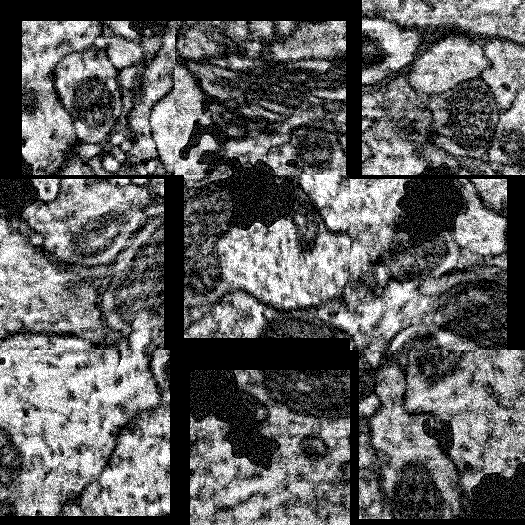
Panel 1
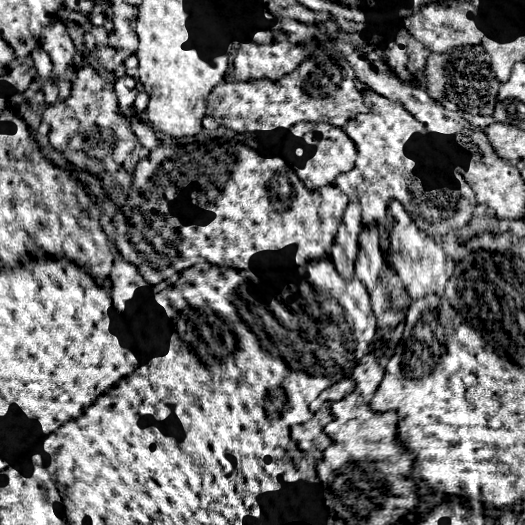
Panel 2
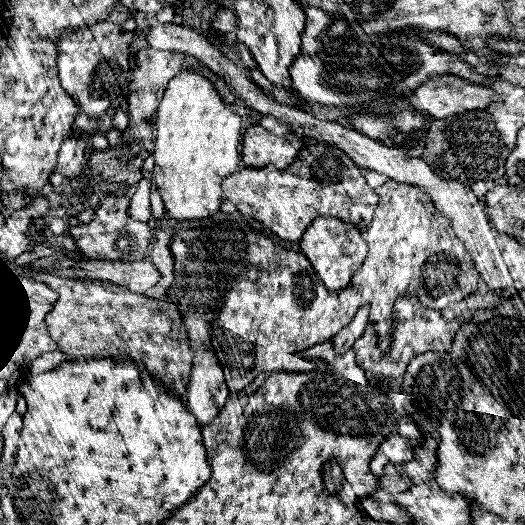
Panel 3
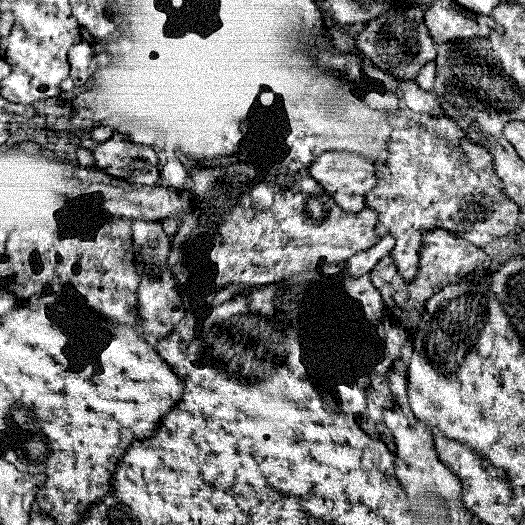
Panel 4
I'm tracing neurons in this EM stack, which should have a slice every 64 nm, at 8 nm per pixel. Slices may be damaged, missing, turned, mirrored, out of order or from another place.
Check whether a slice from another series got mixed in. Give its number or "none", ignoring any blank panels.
none

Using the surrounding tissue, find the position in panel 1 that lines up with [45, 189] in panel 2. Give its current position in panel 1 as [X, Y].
[39, 291]

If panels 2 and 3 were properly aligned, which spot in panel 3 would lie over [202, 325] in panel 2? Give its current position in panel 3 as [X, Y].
[269, 436]

